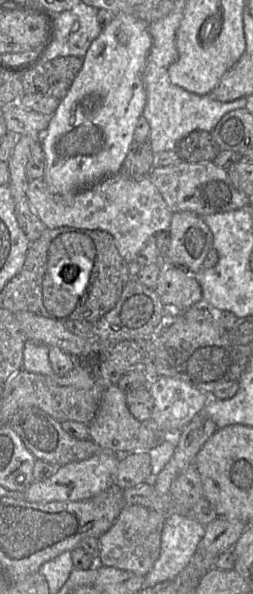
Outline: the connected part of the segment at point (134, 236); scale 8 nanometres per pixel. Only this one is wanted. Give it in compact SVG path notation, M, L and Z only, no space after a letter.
M117 173L89 188L66 194L54 194L43 179L33 179L28 181L26 192L33 211L46 228L68 226L105 231L113 237L127 264L135 260L151 236L169 230L173 214L149 176L132 179Z

